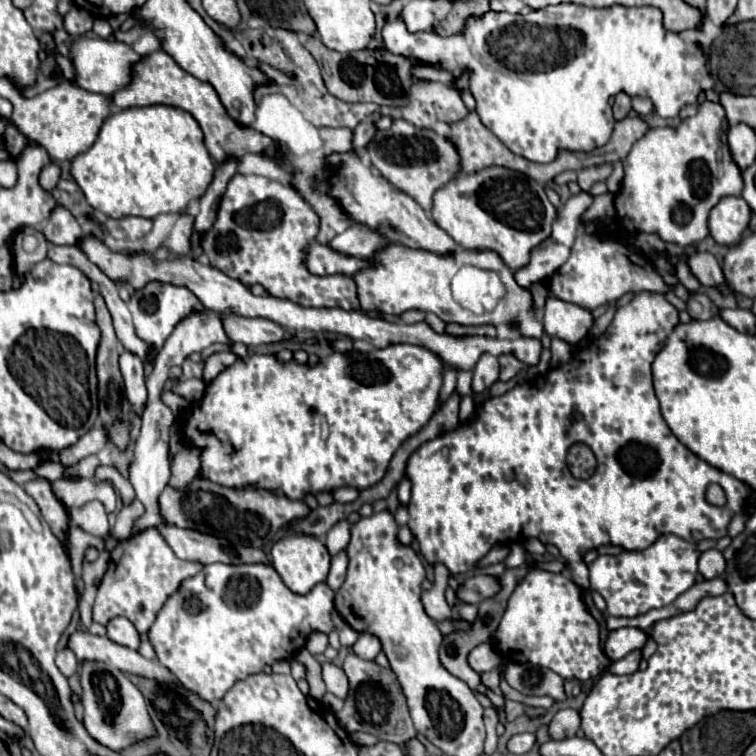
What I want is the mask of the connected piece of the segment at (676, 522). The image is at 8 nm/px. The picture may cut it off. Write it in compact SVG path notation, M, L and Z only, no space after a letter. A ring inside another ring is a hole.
M639 293L631 303L623 305L617 309L611 325L607 327L607 331L593 341L593 374L591 374L591 345L577 349L577 353L569 361L561 367L551 369L547 375L539 377L535 383L523 383L523 385L515 385L513 389L509 389L505 395L499 397L489 397L487 401L479 403L475 407L475 417L467 423L467 425L459 425L457 429L439 435L433 441L423 443L419 449L415 449L415 453L411 453L407 467L405 467L405 477L411 481L411 501L409 501L409 529L413 531L413 535L419 541L419 551L421 555L427 559L429 565L435 563L443 563L451 575L463 575L467 571L471 571L475 567L475 563L479 559L483 559L489 549L493 545L507 545L507 541L521 541L523 537L537 537L541 543L553 543L561 555L569 561L571 571L573 571L573 581L581 588L581 591L589 589L589 571L588 566L583 561L583 555L589 549L601 547L601 545L621 545L629 551L639 551L639 549L647 549L647 545L655 543L655 539L663 533L675 533L677 537L683 537L685 541L697 543L701 539L721 539L727 533L727 525L731 521L731 517L735 513L739 513L743 509L743 501L749 495L749 487L735 479L729 473L723 473L715 467L711 467L707 461L699 459L695 453L691 453L683 443L679 443L679 439L669 431L667 423L661 417L659 411L659 401L655 397L653 391L653 379L651 379L651 361L655 359L655 353L659 351L659 345L667 339L667 333L671 333L671 329L679 323L679 315L677 309L661 295L661 293ZM575 441L583 441L585 445L589 445L597 457L597 473L589 479L575 479L571 475L571 471L565 465L565 455L567 455L567 447L571 447ZM511 471L515 477L515 483L519 489L511 487ZM703 483L719 483L727 495L727 503L723 507L715 507L711 503L707 503L703 499Z

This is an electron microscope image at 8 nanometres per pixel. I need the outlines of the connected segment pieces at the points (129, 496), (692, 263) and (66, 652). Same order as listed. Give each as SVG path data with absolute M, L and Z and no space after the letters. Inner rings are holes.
M115 475L111 481L113 481L115 489L119 491L121 503L123 503L123 505L131 505L131 503L133 503L133 499L135 499L135 493L133 493L133 489L131 489L131 483L129 483L127 479L119 477L119 475Z
M695 253L687 257L687 263L701 285L713 285L719 287L721 291L729 291L723 281L723 271L711 253Z
M65 647L65 649L61 649L57 653L57 667L59 667L59 671L65 677L75 675L75 671L77 671L77 657L75 657L75 653L69 647Z

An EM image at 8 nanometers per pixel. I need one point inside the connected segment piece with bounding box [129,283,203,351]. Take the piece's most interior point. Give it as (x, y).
(156, 309)

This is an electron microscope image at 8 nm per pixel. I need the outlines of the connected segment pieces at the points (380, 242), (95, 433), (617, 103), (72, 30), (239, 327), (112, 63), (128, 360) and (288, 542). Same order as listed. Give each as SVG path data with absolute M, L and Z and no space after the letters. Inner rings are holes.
M351 225L341 235L333 237L329 241L329 247L333 251L337 251L345 257L359 257L359 259L371 257L373 253L377 253L385 245L389 245L389 241L385 241L373 229L363 229L359 225Z
M97 425L79 439L79 445L73 445L71 449L63 449L63 453L49 453L49 457L53 461L59 459L63 465L73 465L73 463L101 451L107 445L107 439L109 439L109 433L101 425Z
M617 93L615 101L613 101L613 117L619 121L623 117L627 117L631 111L631 97L627 93Z
M73 7L73 9L63 17L63 29L65 29L71 37L89 33L89 31L91 31L91 25L93 25L93 17L91 17L85 9L79 9L79 7Z
M227 313L223 319L223 329L231 341L241 341L245 345L275 343L291 337L277 323L261 317L241 317L237 313Z
M79 37L73 41L69 49L69 61L75 69L73 83L85 91L99 93L99 95L111 95L115 89L121 89L131 81L131 65L139 61L139 55L125 43L119 41L107 41L97 37Z
M125 351L119 357L119 365L121 365L121 375L123 375L123 383L125 383L125 399L131 403L131 411L141 417L145 403L147 403L147 387L145 387L145 375L143 375L143 363L137 355L133 355L131 351Z
M287 535L283 539L279 539L273 549L271 549L271 563L275 567L275 571L281 575L281 579L285 581L285 585L293 591L293 593L307 593L311 591L317 583L327 579L329 573L329 563L331 563L331 555L325 547L323 541L319 541L317 537L311 535Z

